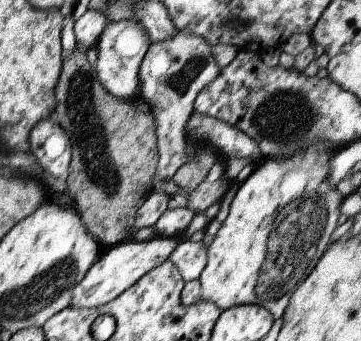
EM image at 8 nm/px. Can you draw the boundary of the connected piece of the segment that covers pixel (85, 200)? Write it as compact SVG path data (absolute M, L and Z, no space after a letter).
M76 49L69 59L63 59L63 69L61 70L61 75L59 76L55 88L56 104L53 108L52 114L50 114L50 117L68 133L71 142L71 161L66 178L68 179L68 184L70 185L72 194L74 195L72 203L76 206L76 210L82 217L87 231L105 250L109 247L117 245L118 243L131 239L132 234L135 233L135 220L139 208L142 204L144 204L148 195L153 191L152 183L159 163L159 152L157 149L157 138L155 135L153 114L151 112L140 112L137 106L132 106L130 102L110 94L110 92L108 92L104 88L104 85L99 81L97 70L94 69L94 66L92 66L92 64L88 61L86 55L87 54L83 54Z

